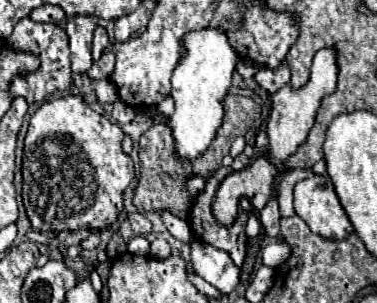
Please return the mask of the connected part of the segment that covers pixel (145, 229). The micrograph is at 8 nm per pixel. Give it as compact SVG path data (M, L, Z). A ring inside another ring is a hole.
M139 211L129 213L127 219L129 219L129 223L131 223L131 227L133 227L133 231L135 231L137 235L151 233L151 223L149 223L149 219L147 219L143 213L139 213Z

